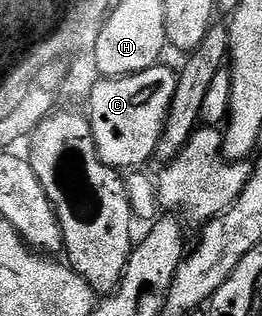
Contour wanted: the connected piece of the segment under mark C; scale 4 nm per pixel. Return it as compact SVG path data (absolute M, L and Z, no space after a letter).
M158 64L122 78L101 78L91 88L87 97L87 117L98 156L106 165L129 172L144 167L141 165L154 157L164 134L177 82L174 68L165 65Z

